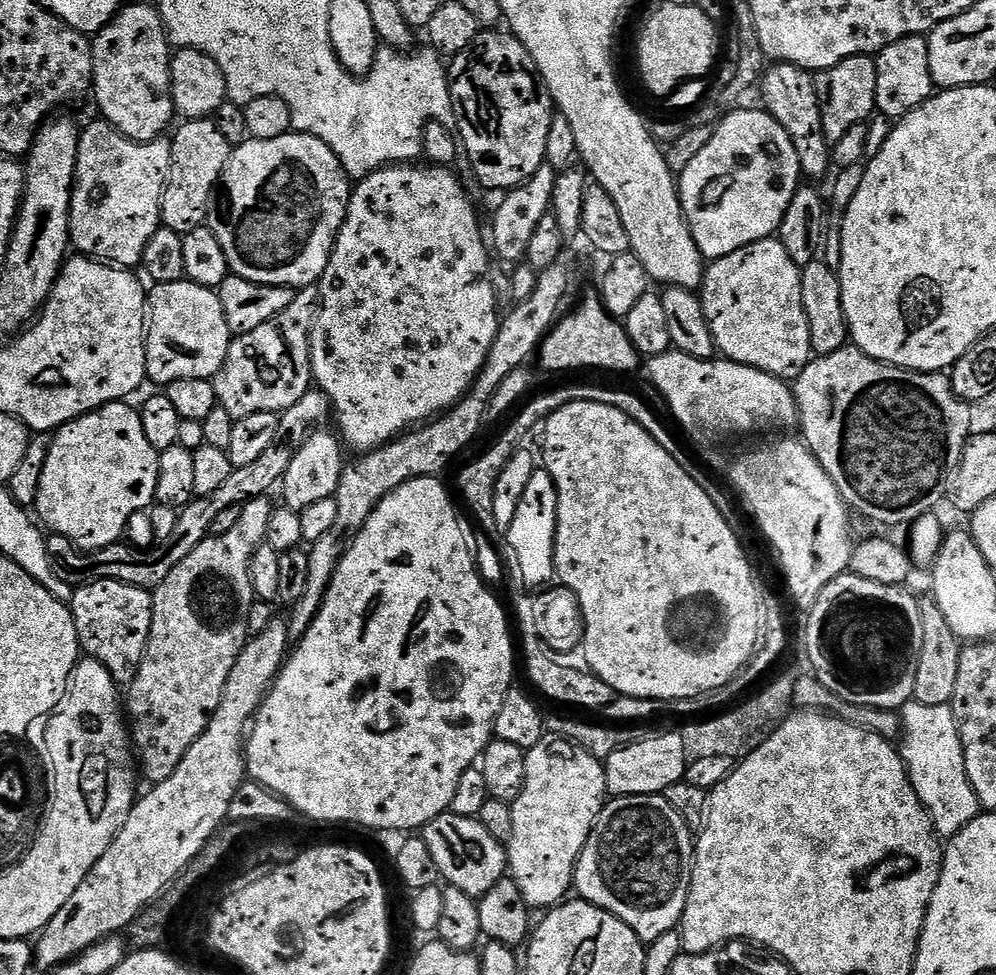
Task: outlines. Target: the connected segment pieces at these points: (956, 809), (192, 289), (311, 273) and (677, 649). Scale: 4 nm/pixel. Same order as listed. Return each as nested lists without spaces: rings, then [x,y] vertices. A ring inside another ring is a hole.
[[[911,700],[900,709],[900,717],[900,753],[908,778],[931,816],[937,833],[944,838],[954,837],[980,812],[979,800],[966,774],[956,716],[951,705],[926,706]]]
[[[185,278],[155,285],[147,293],[144,349],[149,381],[166,386],[178,382],[178,378],[212,380],[222,370],[233,339],[230,326],[226,326],[219,291]]]
[[[293,130],[282,134],[282,138],[249,138],[235,145],[228,155],[220,182],[208,202],[206,227],[218,238],[231,275],[299,290],[315,285],[326,270],[336,236],[348,213],[352,190],[353,185],[334,150],[310,133]]]
[[[569,399],[563,403],[560,408],[555,408],[550,412],[542,424],[544,430],[544,460],[542,456],[542,468],[549,472],[550,478],[553,479],[554,486],[557,487],[557,526],[556,526],[556,547],[553,550],[554,573],[555,579],[559,581],[564,588],[573,592],[580,604],[580,614],[583,617],[583,639],[582,651],[584,650],[583,663],[591,670],[595,676],[602,678],[602,682],[606,682],[606,686],[610,686],[613,693],[621,696],[633,696],[634,698],[646,698],[647,700],[681,700],[682,698],[694,698],[698,694],[706,694],[710,690],[718,690],[725,688],[736,675],[748,665],[748,661],[756,654],[756,649],[760,647],[762,639],[762,629],[764,627],[764,596],[760,588],[756,585],[756,576],[752,573],[752,564],[748,561],[748,556],[744,553],[744,548],[740,545],[740,540],[736,537],[736,532],[731,528],[729,517],[723,516],[718,510],[718,506],[714,506],[714,502],[710,498],[710,494],[706,494],[706,490],[702,490],[702,486],[698,486],[698,482],[694,482],[694,478],[690,478],[688,471],[675,460],[675,458],[666,451],[662,445],[658,443],[652,435],[649,434],[642,426],[638,426],[638,422],[634,422],[622,410],[618,410],[614,406],[606,406],[599,404],[593,400],[574,400]]]

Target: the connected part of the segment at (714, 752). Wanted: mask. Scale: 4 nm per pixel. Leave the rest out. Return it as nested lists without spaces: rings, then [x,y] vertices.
[[[795,675],[780,676],[777,680],[771,680],[769,679],[759,691],[752,694],[757,694],[757,696],[749,695],[743,702],[737,703],[735,706],[729,707],[711,718],[700,718],[695,722],[685,723],[688,725],[685,728],[681,727],[679,734],[689,761],[694,761],[698,758],[739,757],[757,737],[767,733],[777,721],[789,715],[790,709],[793,707],[792,695],[794,694],[797,677]]]

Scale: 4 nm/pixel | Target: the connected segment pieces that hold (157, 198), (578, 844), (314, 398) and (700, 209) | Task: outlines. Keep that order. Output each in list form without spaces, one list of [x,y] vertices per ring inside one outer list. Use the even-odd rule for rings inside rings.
[[[96,118],[93,124],[84,124],[78,142],[76,180],[72,183],[70,206],[70,244],[77,253],[91,259],[107,262],[125,270],[132,270],[143,261],[144,251],[162,226],[160,207],[164,201],[164,187],[168,185],[168,172],[172,168],[171,139],[161,138],[139,144],[126,138],[113,124]]]
[[[545,738],[533,748],[527,749],[526,778],[518,798],[511,801],[513,814],[513,837],[506,843],[508,853],[508,872],[510,879],[522,890],[529,909],[551,909],[559,905],[569,895],[576,875],[576,863],[592,832],[598,814],[604,809],[609,795],[606,774],[601,761],[592,756],[585,748],[579,748],[571,740]]]
[[[310,390],[300,399],[293,408],[288,409],[286,419],[282,424],[282,434],[277,436],[272,450],[265,450],[250,466],[233,468],[230,478],[226,478],[223,486],[218,486],[214,494],[209,496],[196,496],[185,508],[179,509],[174,526],[174,534],[166,538],[166,542],[161,548],[151,550],[141,550],[131,546],[123,546],[119,543],[111,544],[105,548],[99,548],[93,552],[88,552],[85,548],[74,546],[70,538],[52,534],[47,537],[48,553],[50,554],[50,566],[62,582],[73,586],[82,584],[92,584],[96,580],[121,580],[127,584],[133,584],[139,588],[155,590],[159,584],[194,550],[201,542],[208,539],[214,518],[222,514],[230,506],[243,506],[250,503],[259,496],[268,496],[271,488],[281,483],[290,468],[290,462],[294,458],[297,448],[300,447],[305,436],[313,431],[314,426],[320,426],[324,420],[324,415],[329,415],[330,405],[327,396],[319,390]],[[309,420],[309,421],[308,421]],[[312,424],[316,425],[312,425]]]
[[[744,107],[729,111],[717,123],[721,124],[712,128],[710,142],[706,142],[704,149],[678,176],[680,205],[688,220],[688,228],[701,256],[708,262],[734,254],[734,250],[742,250],[742,246],[769,239],[779,229],[796,189],[802,184],[798,150],[794,150],[790,134],[786,134],[783,126],[767,111],[755,112]]]

